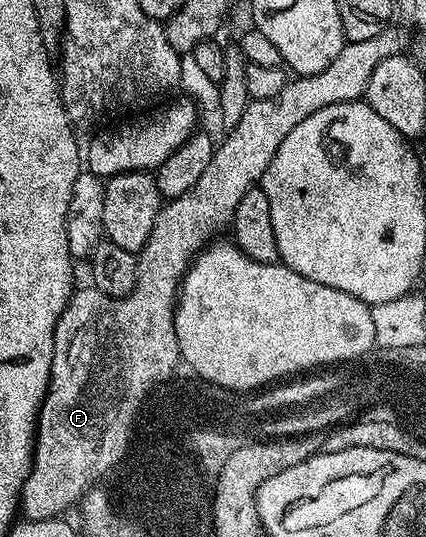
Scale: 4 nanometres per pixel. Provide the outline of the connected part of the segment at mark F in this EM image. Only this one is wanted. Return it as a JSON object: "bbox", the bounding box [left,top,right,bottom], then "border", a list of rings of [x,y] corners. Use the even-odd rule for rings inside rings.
{"bbox":[19,25,407,520],"border":[[[390,25],[383,29],[383,33],[379,33],[379,37],[371,37],[368,41],[355,41],[354,43],[346,42],[343,49],[339,49],[339,57],[335,57],[335,61],[331,61],[331,65],[327,65],[327,69],[323,69],[323,73],[315,73],[314,75],[302,75],[293,77],[285,84],[285,88],[275,97],[263,97],[262,99],[250,99],[243,109],[243,117],[239,120],[239,125],[235,129],[228,132],[224,136],[225,140],[218,142],[213,149],[211,157],[211,165],[207,165],[207,169],[203,169],[203,173],[199,177],[199,181],[195,181],[195,185],[191,185],[191,189],[187,189],[187,193],[183,193],[179,197],[168,200],[162,206],[161,211],[157,215],[155,225],[151,229],[151,237],[147,237],[147,241],[143,245],[143,249],[137,255],[137,280],[135,281],[135,289],[125,299],[109,299],[101,301],[105,303],[97,303],[99,300],[99,292],[96,287],[86,286],[86,291],[81,289],[74,290],[69,296],[69,303],[63,309],[63,313],[59,317],[59,321],[55,325],[55,333],[53,334],[53,352],[51,353],[51,369],[49,370],[49,388],[45,394],[45,399],[41,403],[41,412],[37,414],[37,433],[33,445],[33,467],[29,470],[29,476],[25,479],[25,484],[21,490],[21,498],[19,500],[20,510],[23,512],[26,520],[31,519],[55,519],[64,516],[65,510],[69,506],[76,504],[81,496],[86,491],[94,486],[93,475],[97,475],[97,471],[105,471],[105,467],[109,467],[109,463],[113,463],[113,459],[117,459],[117,455],[121,455],[121,451],[125,451],[125,435],[129,435],[129,415],[133,415],[133,407],[137,407],[137,399],[141,399],[141,391],[145,391],[145,387],[149,387],[149,383],[153,383],[153,379],[161,379],[161,375],[169,375],[169,367],[173,367],[176,357],[179,361],[182,360],[183,353],[163,353],[163,345],[181,345],[179,339],[171,339],[169,337],[169,327],[163,331],[163,319],[149,319],[149,325],[143,323],[143,319],[137,319],[137,301],[135,299],[145,299],[145,297],[155,297],[155,299],[167,299],[167,303],[171,305],[169,299],[179,299],[181,287],[181,278],[185,275],[185,270],[189,267],[189,262],[196,260],[201,252],[210,246],[211,240],[221,230],[228,228],[233,221],[235,213],[235,205],[239,205],[239,201],[243,198],[243,193],[247,193],[247,189],[258,186],[261,178],[265,176],[267,165],[271,165],[271,157],[275,157],[275,153],[279,149],[279,145],[283,145],[283,137],[287,137],[287,133],[291,133],[291,129],[295,129],[295,125],[300,125],[303,121],[307,121],[307,117],[311,117],[311,113],[319,113],[319,109],[323,109],[327,105],[339,105],[340,103],[355,103],[364,96],[367,89],[367,81],[371,81],[371,73],[375,73],[375,65],[379,65],[379,61],[387,61],[387,57],[392,55],[400,55],[406,50],[407,35],[397,28],[397,25]]]}

